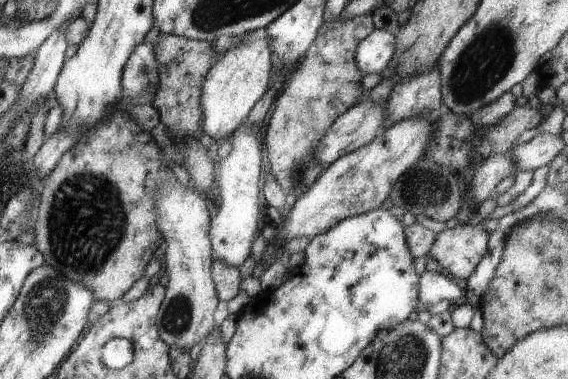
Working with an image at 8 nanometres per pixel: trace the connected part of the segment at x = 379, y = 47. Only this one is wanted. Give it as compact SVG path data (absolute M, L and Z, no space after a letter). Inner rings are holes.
M375 29L356 47L356 67L359 67L364 75L374 72L382 74L392 62L395 52L396 35Z

